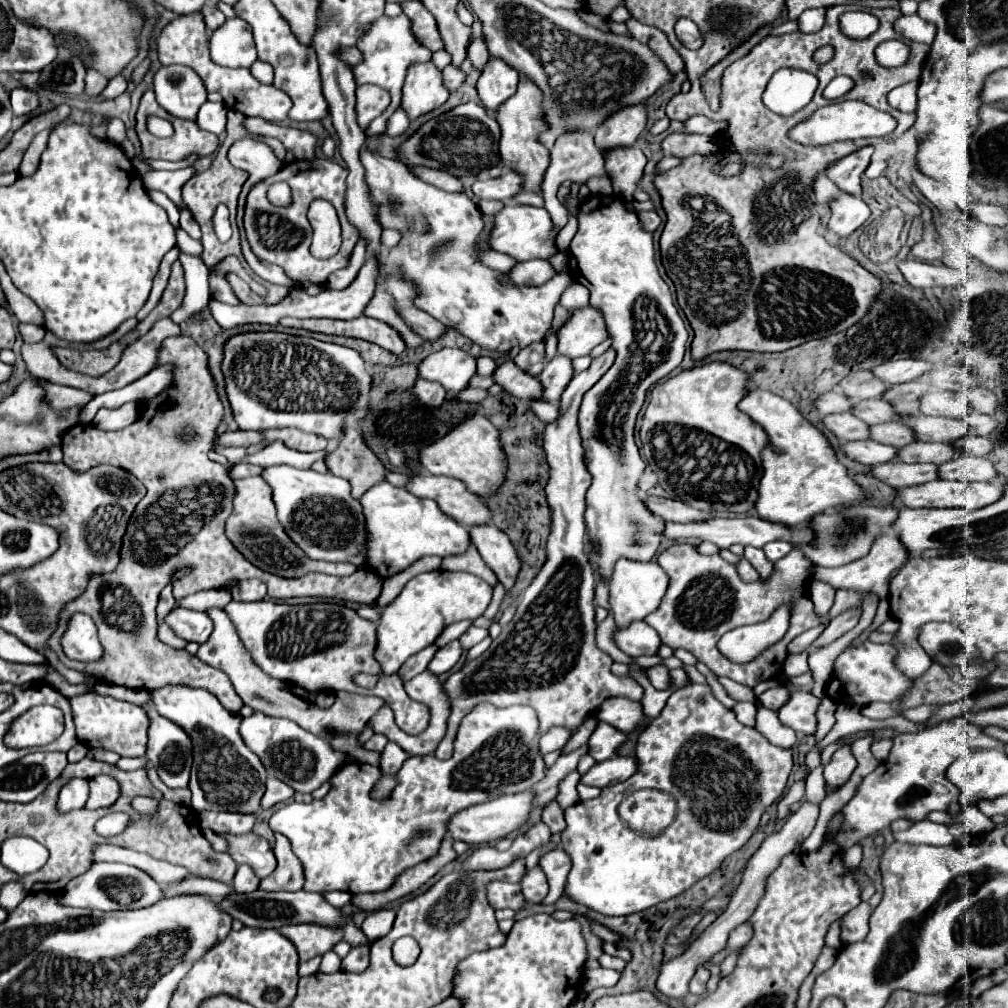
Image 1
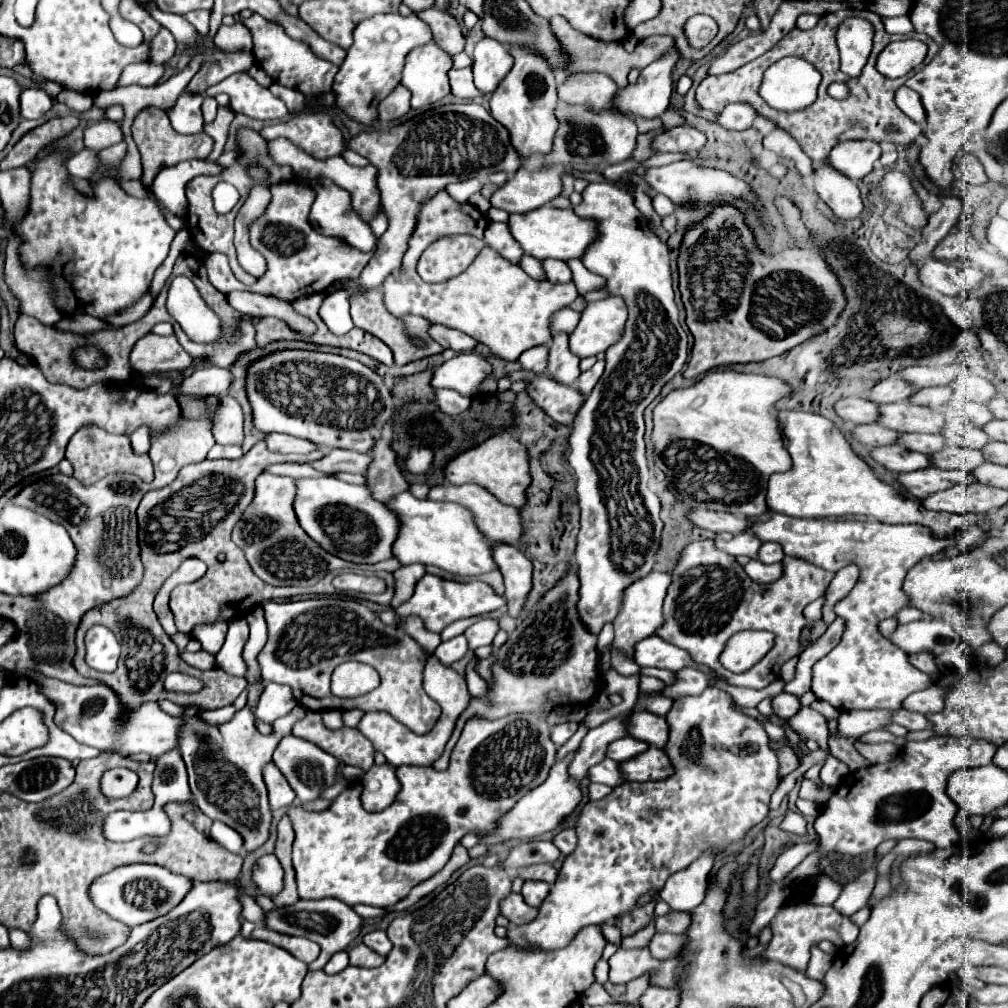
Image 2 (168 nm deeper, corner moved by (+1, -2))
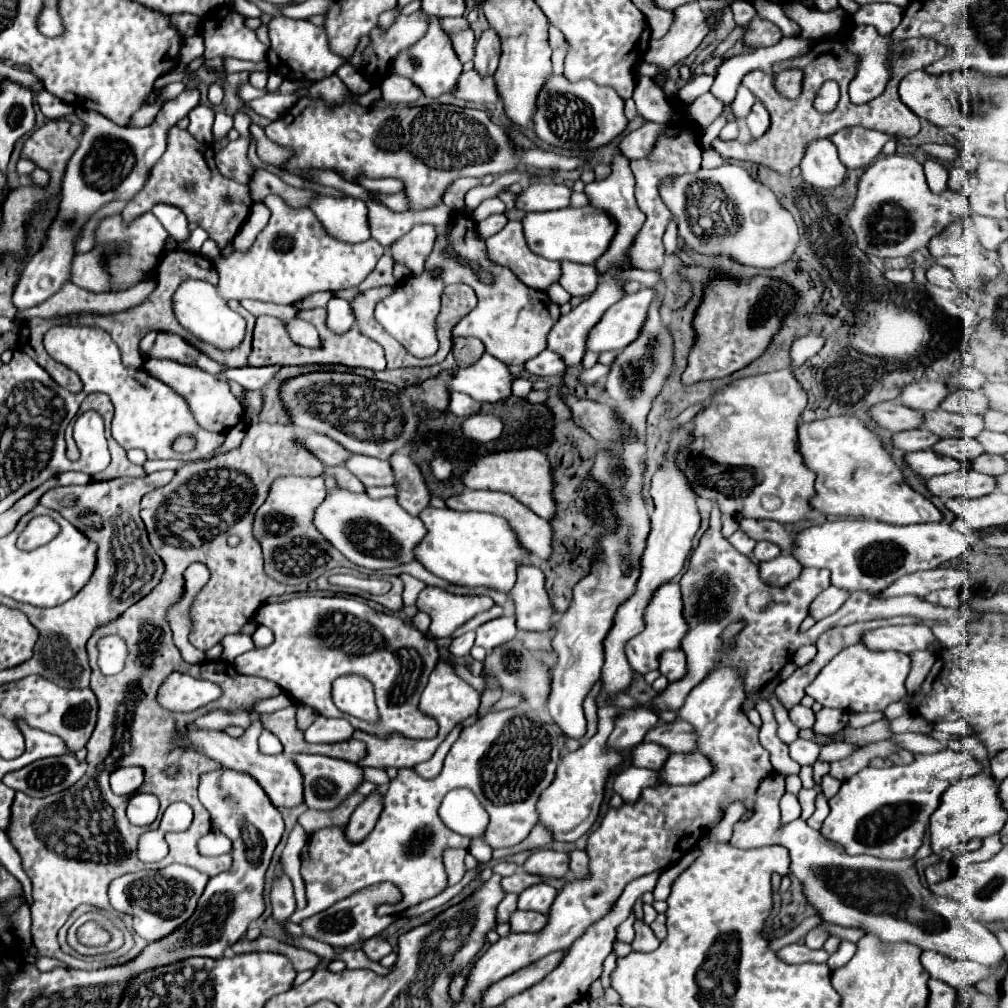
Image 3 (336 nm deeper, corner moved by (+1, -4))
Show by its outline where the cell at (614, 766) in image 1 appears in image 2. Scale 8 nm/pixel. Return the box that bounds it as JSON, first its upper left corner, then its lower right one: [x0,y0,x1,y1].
[622,746,674,782]

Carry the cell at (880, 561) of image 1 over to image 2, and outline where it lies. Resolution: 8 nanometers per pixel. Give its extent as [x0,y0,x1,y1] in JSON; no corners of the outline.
[822,564,860,622]

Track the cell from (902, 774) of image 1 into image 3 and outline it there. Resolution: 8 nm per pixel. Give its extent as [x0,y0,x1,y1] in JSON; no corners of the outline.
[820,748,984,858]

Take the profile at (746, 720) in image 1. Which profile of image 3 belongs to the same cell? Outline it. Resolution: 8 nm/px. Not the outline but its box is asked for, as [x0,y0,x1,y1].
[789,738,820,766]

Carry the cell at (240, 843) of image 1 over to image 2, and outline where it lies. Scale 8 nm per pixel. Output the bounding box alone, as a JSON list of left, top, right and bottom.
[254,856,284,896]

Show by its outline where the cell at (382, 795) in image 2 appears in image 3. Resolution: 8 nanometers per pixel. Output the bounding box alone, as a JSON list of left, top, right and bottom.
[346,790,382,842]

